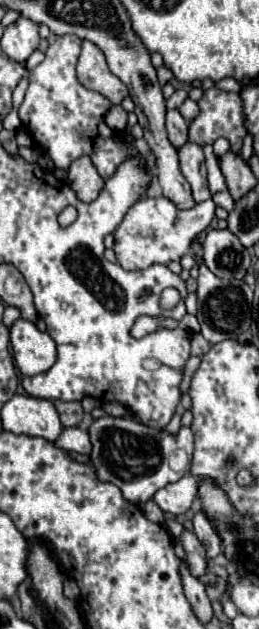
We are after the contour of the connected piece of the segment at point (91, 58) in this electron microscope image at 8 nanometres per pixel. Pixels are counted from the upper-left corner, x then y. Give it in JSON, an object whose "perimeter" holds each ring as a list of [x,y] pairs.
{"perimeter":[[[90,41],[82,43],[82,53],[76,71],[78,71],[78,81],[86,89],[104,95],[112,105],[122,103],[122,99],[128,95],[126,85],[116,75],[110,73],[104,53]]]}

